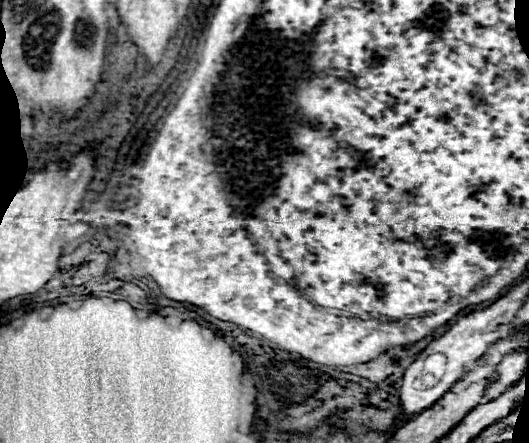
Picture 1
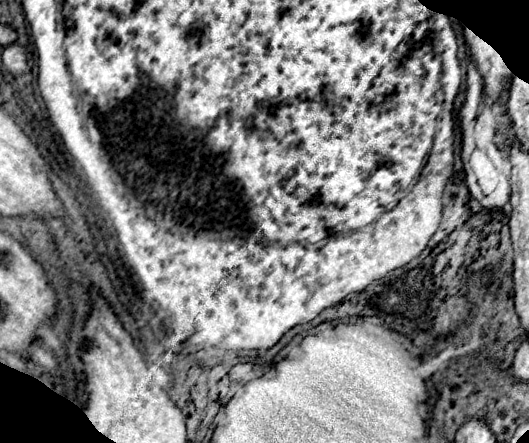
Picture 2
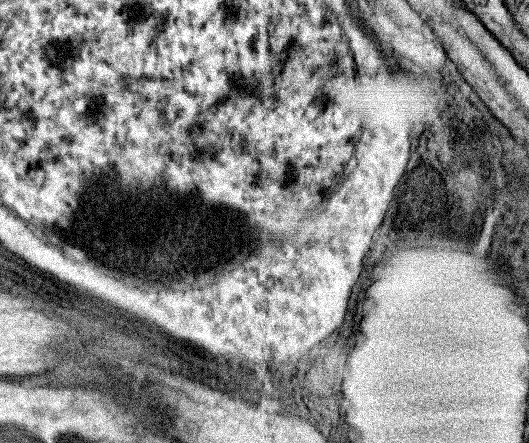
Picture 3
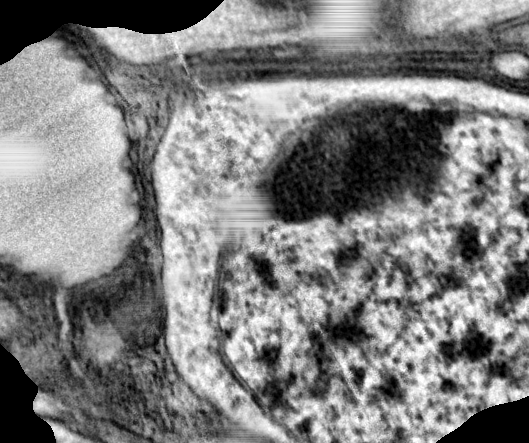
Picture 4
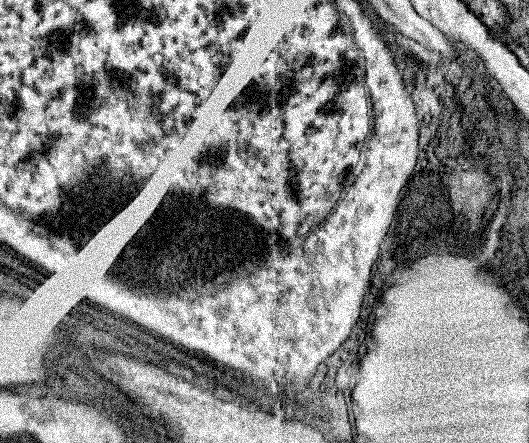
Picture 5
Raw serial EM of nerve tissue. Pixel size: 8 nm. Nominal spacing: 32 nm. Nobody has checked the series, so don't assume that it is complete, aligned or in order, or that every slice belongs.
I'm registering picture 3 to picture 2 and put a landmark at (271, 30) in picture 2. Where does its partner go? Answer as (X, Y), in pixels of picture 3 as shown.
(156, 64)

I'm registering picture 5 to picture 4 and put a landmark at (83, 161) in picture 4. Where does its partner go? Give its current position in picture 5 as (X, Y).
(407, 367)

